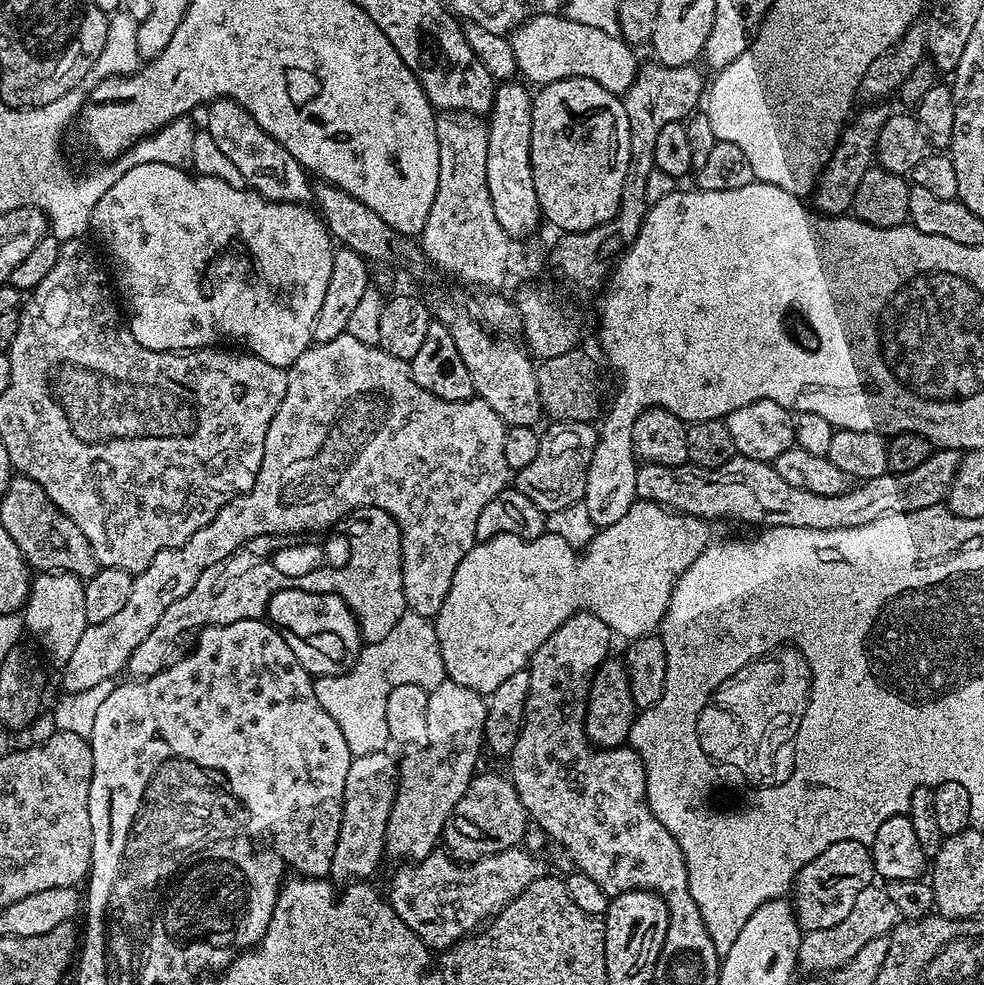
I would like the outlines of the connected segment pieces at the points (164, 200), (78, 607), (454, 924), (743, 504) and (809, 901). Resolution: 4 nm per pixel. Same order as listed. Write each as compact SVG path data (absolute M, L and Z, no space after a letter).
M146 162L142 166L126 170L126 174L122 174L122 178L118 178L118 182L114 182L114 186L106 190L106 194L102 194L98 206L94 206L91 231L100 235L105 250L112 255L112 260L116 263L117 277L115 276L114 288L126 309L128 329L143 348L159 352L178 352L216 346L224 342L220 340L229 340L232 343L229 345L239 346L251 352L253 356L270 362L270 366L287 370L314 343L312 338L314 318L318 318L322 298L326 298L326 285L330 283L330 270L334 266L332 236L323 219L310 209L312 208L303 204L268 200L247 187L226 186L226 182L218 182L218 178L193 175L184 168L162 166L162 162Z
M41 573L32 580L32 588L22 614L24 624L27 631L29 628L42 644L41 649L59 663L63 664L74 654L79 639L89 625L83 607L84 598L84 583L77 576L68 573Z
M517 846L515 848L507 848L493 856L487 856L481 860L475 860L473 864L462 864L452 859L447 852L437 850L431 852L425 860L418 860L415 862L405 863L392 876L392 885L386 891L386 899L392 905L392 909L398 914L398 918L402 918L402 922L406 922L406 926L410 926L410 930L414 930L414 934L418 934L418 938L429 950L443 950L446 948L453 948L458 941L463 940L465 936L471 936L481 926L487 925L492 917L498 915L506 906L510 906L510 902L514 902L514 898L518 898L518 894L522 894L522 890L526 890L526 886L530 886L530 882L534 882L541 874L542 868L540 864L528 852L523 852L523 847Z
M936 448L930 458L926 458L922 466L914 466L914 470L889 470L883 476L857 483L837 496L810 494L810 490L790 486L790 482L778 478L778 470L769 461L739 454L717 468L697 468L691 462L676 468L641 463L634 475L639 499L661 504L684 516L697 516L699 520L709 522L733 516L744 524L760 524L764 528L794 526L806 530L838 530L866 526L866 522L874 522L874 518L886 514L943 505L958 474L961 459L961 453L955 448Z
M847 840L834 842L818 854L806 866L802 866L794 881L794 911L796 921L804 932L826 930L830 926L838 926L850 910L854 910L854 902L862 890L873 887L874 869L872 866L871 847L862 842Z

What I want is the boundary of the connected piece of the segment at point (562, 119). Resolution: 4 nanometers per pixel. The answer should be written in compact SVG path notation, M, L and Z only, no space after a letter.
M570 77L561 81L550 82L543 85L532 98L532 133L530 134L530 166L534 174L534 194L538 194L540 215L548 220L554 227L560 228L561 233L585 232L594 230L614 218L618 214L618 206L622 202L622 186L626 182L626 170L630 166L630 122L626 122L624 101L619 95L603 89L597 82L590 78Z

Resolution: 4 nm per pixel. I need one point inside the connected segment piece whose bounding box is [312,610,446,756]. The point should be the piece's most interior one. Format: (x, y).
(412, 653)

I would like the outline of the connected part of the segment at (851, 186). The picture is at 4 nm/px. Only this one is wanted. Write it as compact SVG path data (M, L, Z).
M884 102L869 103L864 106L868 108L862 109L860 113L857 111L845 123L840 138L836 141L836 147L832 149L832 156L824 163L824 169L820 172L815 189L810 196L817 213L826 216L842 216L851 209L852 199L858 190L858 182L862 182L862 174L866 174L866 170L873 167L876 159L878 134L882 126L886 126L890 115L890 109L886 105L887 103Z

